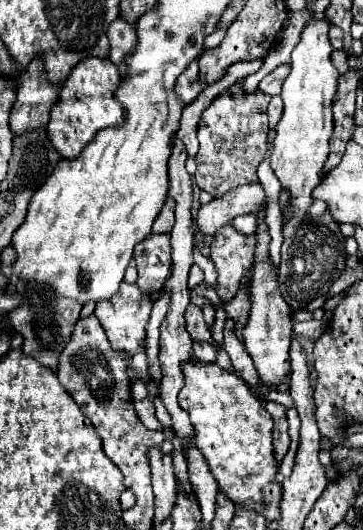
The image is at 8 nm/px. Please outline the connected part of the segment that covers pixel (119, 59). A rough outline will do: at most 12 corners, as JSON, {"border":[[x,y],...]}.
{"border":[[119,16],[109,26],[109,58],[125,72],[137,46],[135,28]]}

